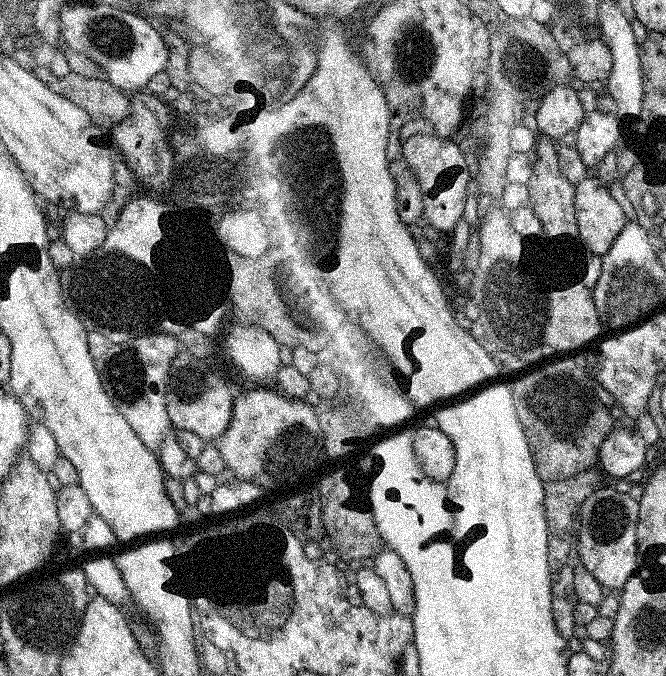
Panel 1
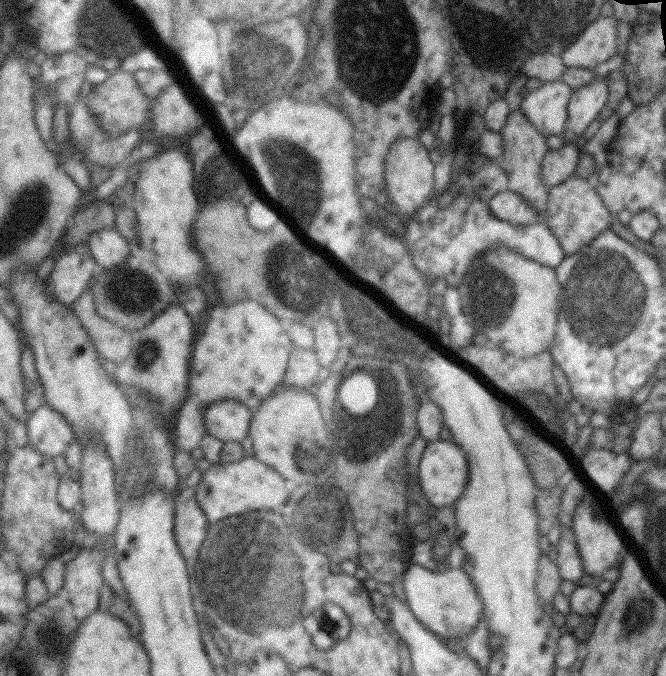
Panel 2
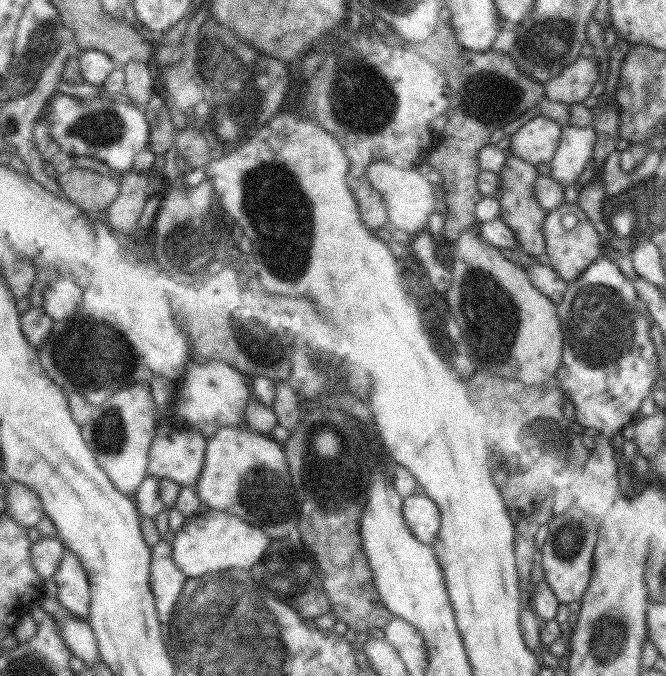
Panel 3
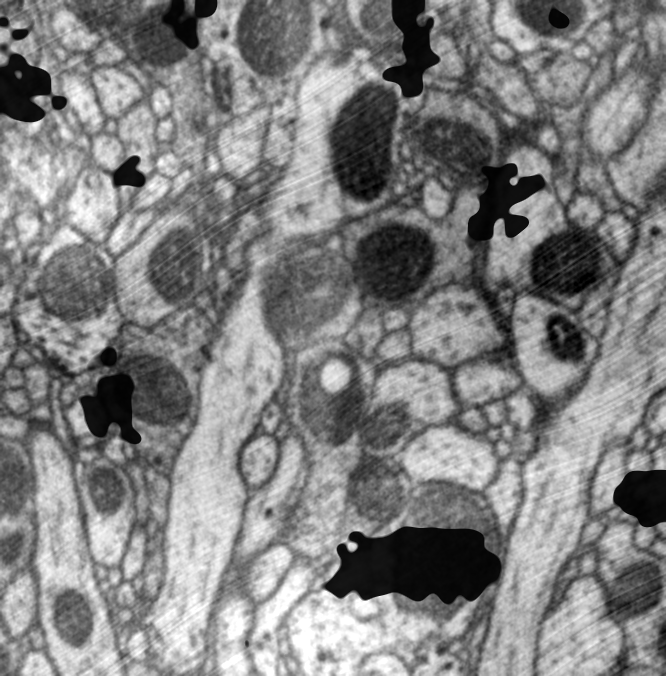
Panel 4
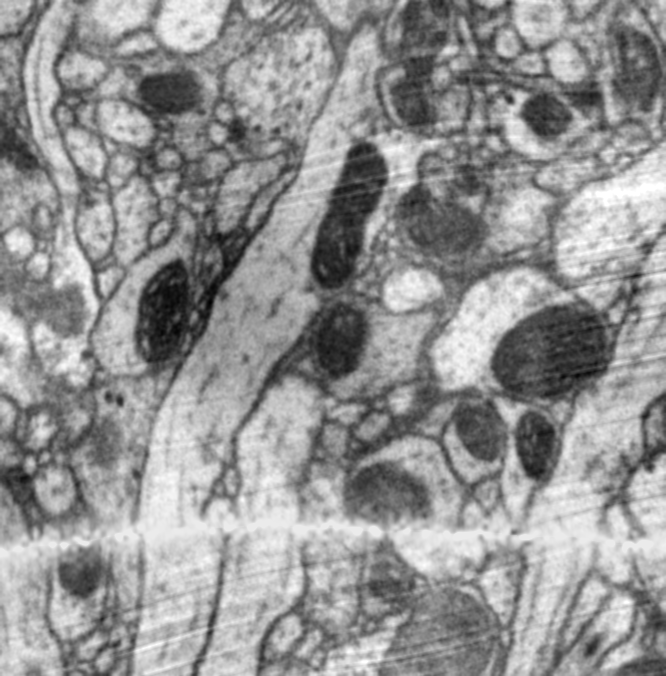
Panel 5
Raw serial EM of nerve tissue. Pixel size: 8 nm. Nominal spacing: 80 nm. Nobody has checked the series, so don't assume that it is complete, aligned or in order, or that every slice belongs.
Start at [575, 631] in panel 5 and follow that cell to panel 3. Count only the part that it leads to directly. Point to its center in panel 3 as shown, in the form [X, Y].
[71, 583]

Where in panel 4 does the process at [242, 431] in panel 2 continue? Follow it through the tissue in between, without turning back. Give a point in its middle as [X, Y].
[477, 382]

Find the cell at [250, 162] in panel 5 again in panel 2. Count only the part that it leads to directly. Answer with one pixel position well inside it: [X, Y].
[408, 171]

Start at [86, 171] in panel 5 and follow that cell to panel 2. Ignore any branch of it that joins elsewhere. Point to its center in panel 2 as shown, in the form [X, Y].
[583, 109]

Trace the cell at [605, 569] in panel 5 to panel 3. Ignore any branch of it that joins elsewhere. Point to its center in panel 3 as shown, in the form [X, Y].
[46, 554]

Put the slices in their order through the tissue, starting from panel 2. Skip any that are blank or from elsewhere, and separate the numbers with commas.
2, 4, 3, 1, 5

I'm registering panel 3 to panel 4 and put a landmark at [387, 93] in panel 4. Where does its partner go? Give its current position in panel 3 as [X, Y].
[251, 182]

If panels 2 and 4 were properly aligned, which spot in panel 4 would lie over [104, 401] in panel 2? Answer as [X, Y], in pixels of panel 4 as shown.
[610, 379]

